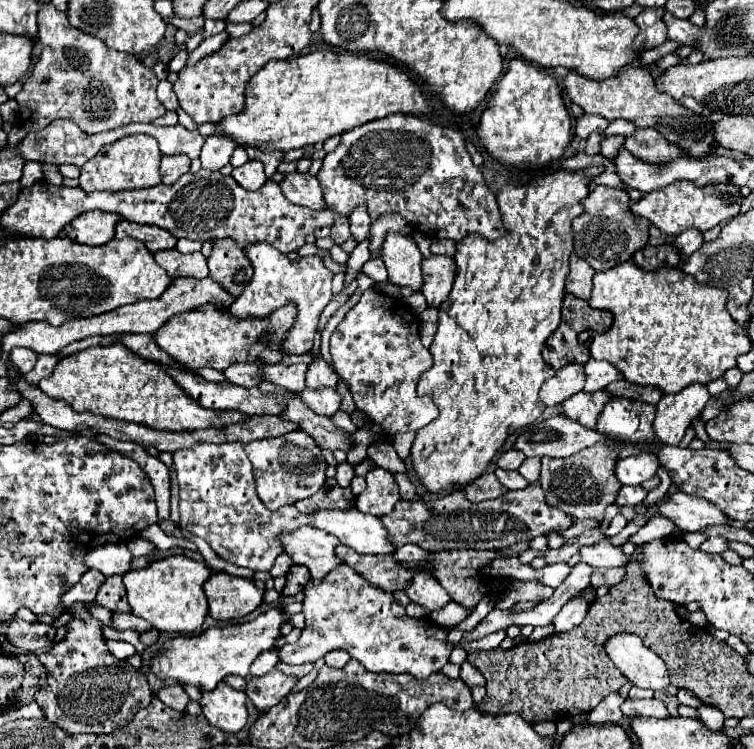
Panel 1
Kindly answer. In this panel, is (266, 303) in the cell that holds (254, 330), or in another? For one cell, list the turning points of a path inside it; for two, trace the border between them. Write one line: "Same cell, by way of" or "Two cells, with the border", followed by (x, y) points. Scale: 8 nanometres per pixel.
Two cells, with the border (231, 315), (238, 318), (256, 317), (256, 320), (264, 320), (271, 316), (271, 313), (282, 309), (285, 305), (294, 304)

